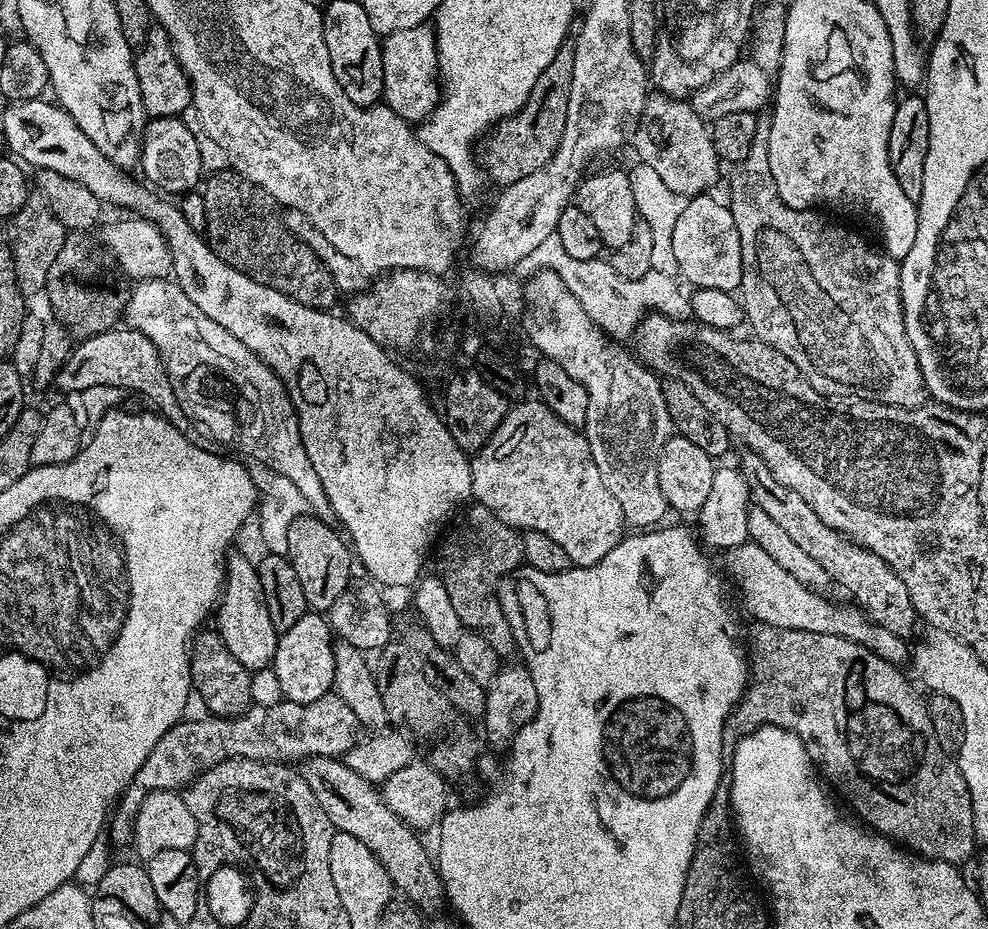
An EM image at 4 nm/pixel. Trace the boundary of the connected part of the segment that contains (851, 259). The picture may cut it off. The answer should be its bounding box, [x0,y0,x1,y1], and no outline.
[730,127,922,409]

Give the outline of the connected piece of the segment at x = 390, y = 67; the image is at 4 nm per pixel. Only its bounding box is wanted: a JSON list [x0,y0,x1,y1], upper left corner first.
[382,26,442,122]

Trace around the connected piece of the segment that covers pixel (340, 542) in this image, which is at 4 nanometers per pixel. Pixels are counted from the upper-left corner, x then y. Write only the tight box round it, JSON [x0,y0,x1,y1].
[287,514,353,614]

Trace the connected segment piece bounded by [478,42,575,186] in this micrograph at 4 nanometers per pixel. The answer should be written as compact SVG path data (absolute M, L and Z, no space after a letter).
M564 43L548 69L538 78L534 90L519 112L509 116L491 133L493 136L489 144L479 145L478 164L487 179L489 176L499 186L507 186L539 170L551 159L566 129L574 56L573 45Z

